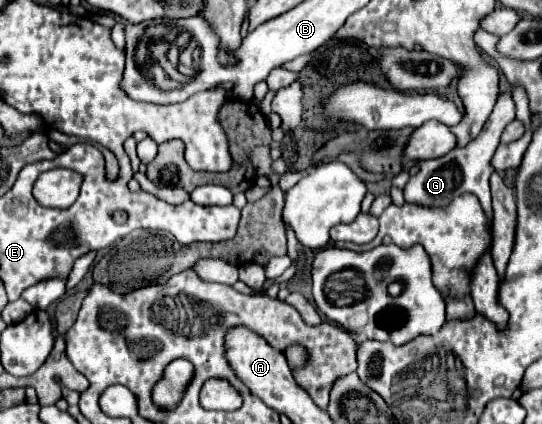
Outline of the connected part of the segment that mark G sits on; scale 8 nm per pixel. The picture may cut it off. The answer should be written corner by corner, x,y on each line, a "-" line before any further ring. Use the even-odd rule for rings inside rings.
510,95
498,97
494,111
490,113
488,121
484,123
480,135
472,139
466,147
456,147
450,153
438,157
438,159
428,159
420,161
420,171
410,177
410,181
404,187
404,199
406,203
416,203
422,207
446,207
452,203
462,193
472,193
478,197
484,213
492,221
492,199
490,199
490,185
488,179
494,171
492,167
492,155
500,143
500,133
504,127
514,119
514,101

